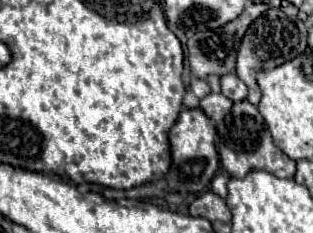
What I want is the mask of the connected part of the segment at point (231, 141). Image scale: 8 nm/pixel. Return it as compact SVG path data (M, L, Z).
M250 101L234 103L222 123L216 125L218 131L218 155L222 167L228 171L230 177L246 177L252 169L264 169L276 177L292 177L296 173L296 163L286 157L278 147L274 147L270 139L270 131L258 111L256 105Z

